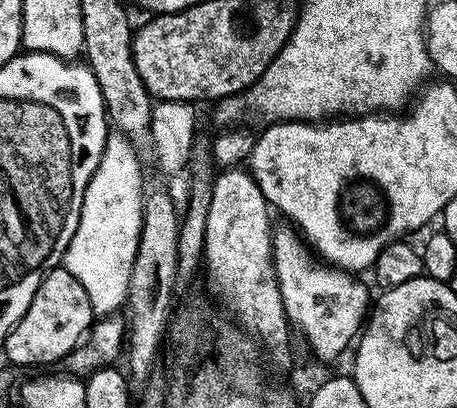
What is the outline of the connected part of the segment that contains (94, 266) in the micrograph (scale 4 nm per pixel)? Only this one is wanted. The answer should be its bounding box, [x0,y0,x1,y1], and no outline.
[62,134,146,318]

